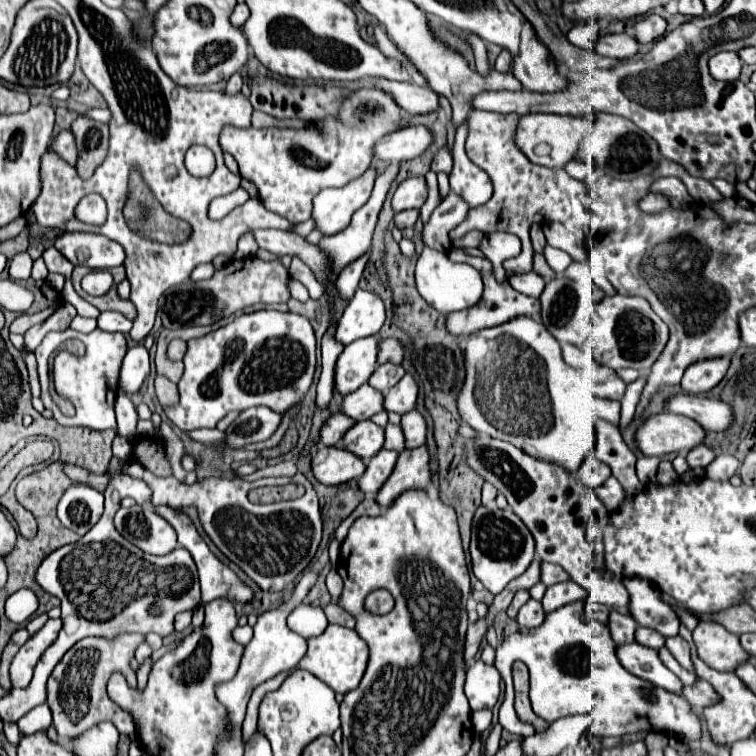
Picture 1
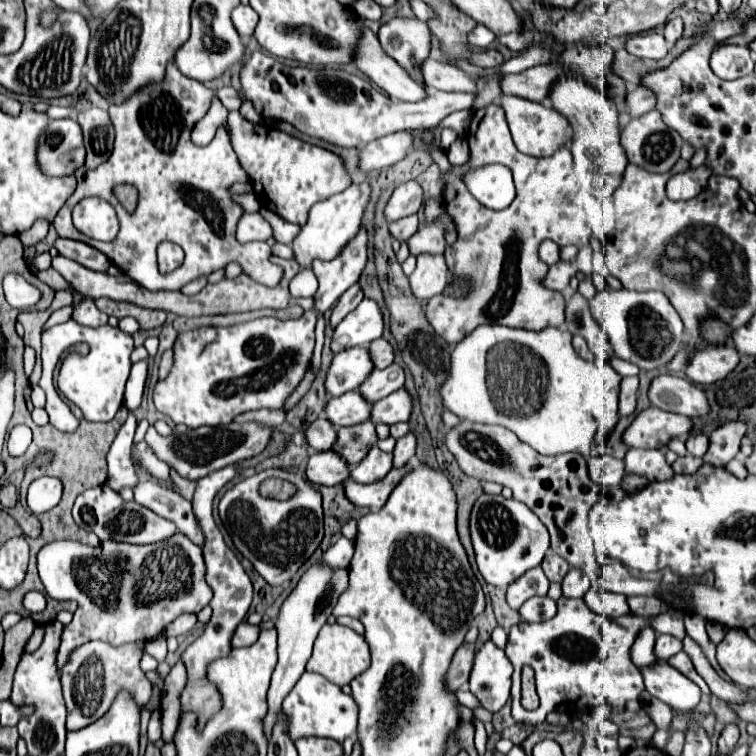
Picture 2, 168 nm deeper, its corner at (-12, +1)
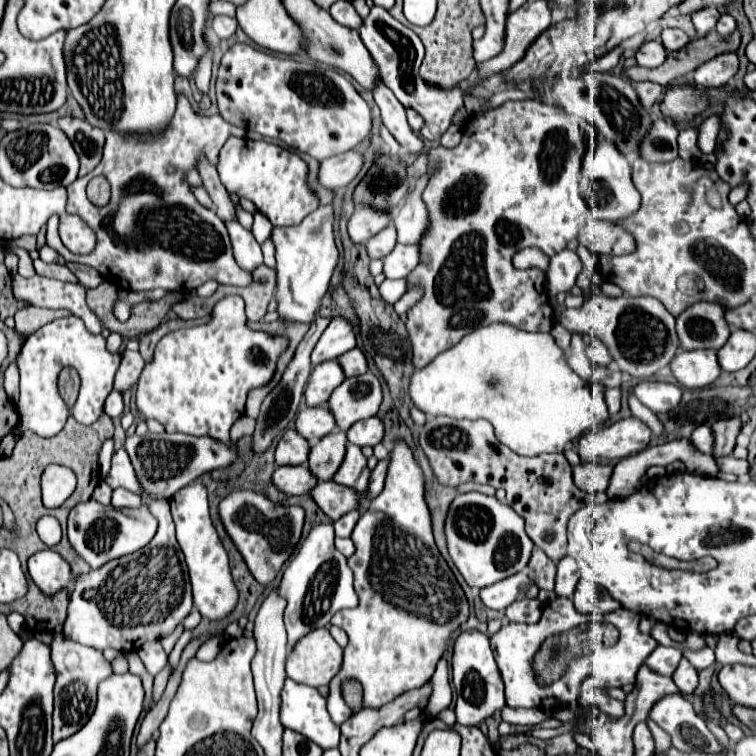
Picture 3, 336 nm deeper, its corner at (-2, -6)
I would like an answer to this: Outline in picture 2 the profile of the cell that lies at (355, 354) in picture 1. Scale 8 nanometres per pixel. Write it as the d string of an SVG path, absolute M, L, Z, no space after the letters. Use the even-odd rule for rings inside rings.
M348 348L334 356L326 376L326 390L330 396L340 396L348 390L356 390L372 370L374 366L368 348Z

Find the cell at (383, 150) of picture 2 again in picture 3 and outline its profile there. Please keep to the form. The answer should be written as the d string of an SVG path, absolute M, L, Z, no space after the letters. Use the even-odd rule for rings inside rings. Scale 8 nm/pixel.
M346 151L320 161L318 181L328 189L346 187L362 167L362 155L358 151Z

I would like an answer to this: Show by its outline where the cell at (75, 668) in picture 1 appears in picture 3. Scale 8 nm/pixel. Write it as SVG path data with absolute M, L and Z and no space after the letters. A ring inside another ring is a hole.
M54 633L52 639L52 663L56 667L56 687L54 687L54 743L70 737L80 731L90 719L96 707L96 687L100 681L112 675L110 663L102 657L100 651L68 641L62 633Z

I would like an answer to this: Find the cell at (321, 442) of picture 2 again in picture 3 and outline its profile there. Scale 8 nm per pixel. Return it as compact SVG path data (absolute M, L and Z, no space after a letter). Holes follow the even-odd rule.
M288 429L276 445L274 461L276 465L302 465L306 463L308 449L310 449L308 441L294 433L294 429Z

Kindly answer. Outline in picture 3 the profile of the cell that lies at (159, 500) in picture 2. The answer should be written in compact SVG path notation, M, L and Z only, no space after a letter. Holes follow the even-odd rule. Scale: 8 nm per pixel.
M114 489L112 491L112 507L138 507L140 505L140 497L128 489Z

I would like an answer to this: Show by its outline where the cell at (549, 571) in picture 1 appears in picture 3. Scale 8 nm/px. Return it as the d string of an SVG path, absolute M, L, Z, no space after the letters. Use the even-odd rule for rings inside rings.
M534 547L532 557L528 561L528 575L540 589L554 589L556 581L556 563L538 547Z

